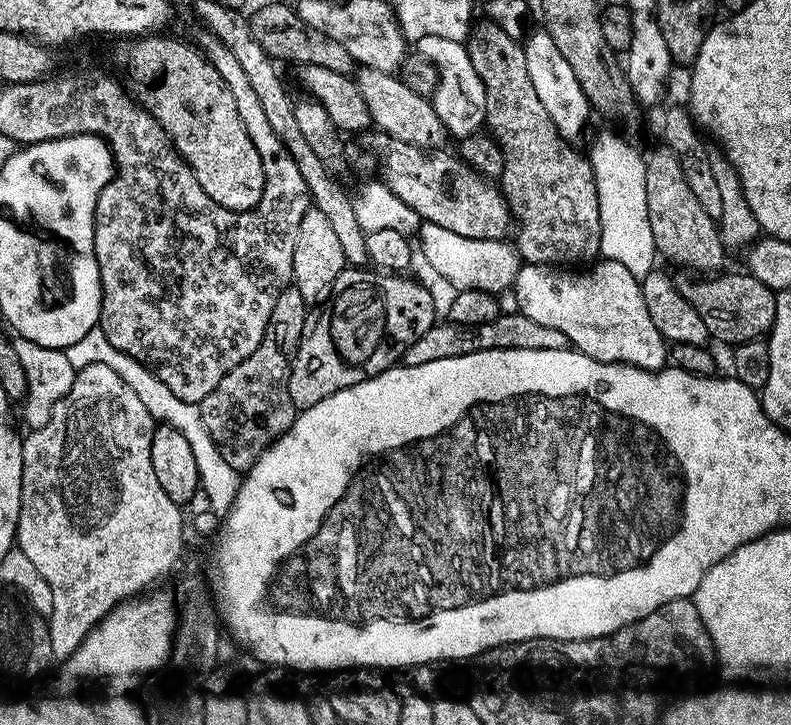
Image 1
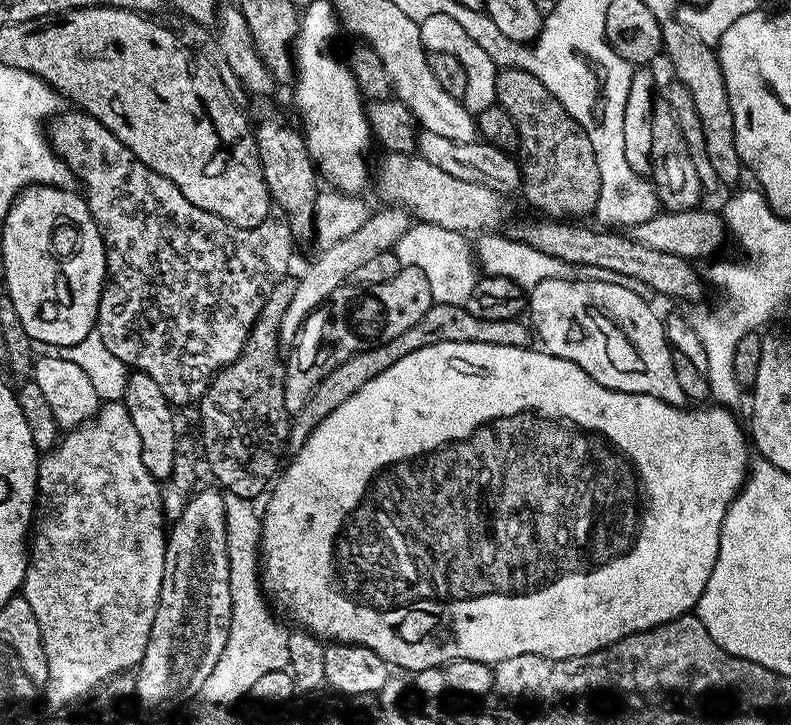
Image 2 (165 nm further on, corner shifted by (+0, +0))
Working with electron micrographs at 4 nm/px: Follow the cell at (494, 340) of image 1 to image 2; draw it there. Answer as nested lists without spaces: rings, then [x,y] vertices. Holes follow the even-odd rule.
[[[433,303],[431,310],[417,324],[410,326],[410,330],[398,334],[398,338],[394,338],[384,345],[376,345],[372,349],[356,352],[352,357],[346,358],[330,374],[326,374],[322,382],[310,394],[306,404],[291,417],[288,429],[288,448],[295,450],[303,446],[310,438],[312,431],[327,416],[334,414],[334,410],[338,410],[338,406],[342,406],[342,402],[346,402],[346,398],[350,398],[350,394],[354,394],[362,386],[366,386],[366,382],[370,382],[370,378],[378,378],[378,374],[382,374],[382,370],[390,370],[390,366],[394,366],[394,362],[398,362],[398,358],[406,358],[406,354],[410,354],[414,350],[422,350],[422,346],[434,346],[438,342],[482,342],[490,346],[527,348],[533,343],[531,340],[534,340],[533,333],[523,319],[490,322],[490,318],[474,318],[474,314],[470,314],[468,307],[463,304]]]

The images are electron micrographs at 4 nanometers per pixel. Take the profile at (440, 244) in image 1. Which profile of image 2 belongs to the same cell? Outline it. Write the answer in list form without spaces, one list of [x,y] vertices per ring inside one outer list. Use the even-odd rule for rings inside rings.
[[[480,234],[474,240],[475,263],[487,275],[501,276],[502,278],[510,278],[510,282],[518,282],[518,286],[522,286],[526,290],[531,290],[534,286],[538,286],[538,282],[546,282],[552,278],[559,280],[597,280],[598,282],[614,282],[618,286],[626,286],[630,290],[634,290],[634,294],[638,294],[638,298],[648,300],[653,295],[653,291],[644,282],[638,281],[636,278],[628,278],[623,274],[616,274],[612,270],[599,269],[597,266],[584,266],[564,262],[562,258],[551,257],[550,254],[544,254],[540,250],[536,250],[526,242],[515,240],[511,235],[506,234]]]

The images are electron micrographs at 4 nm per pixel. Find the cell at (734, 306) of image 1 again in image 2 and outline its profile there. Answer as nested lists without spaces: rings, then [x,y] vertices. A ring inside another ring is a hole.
[[[544,220],[536,224],[522,224],[512,230],[515,240],[526,242],[536,250],[551,257],[562,258],[564,262],[584,266],[597,266],[599,269],[612,270],[616,274],[623,274],[628,278],[636,278],[646,283],[657,295],[680,298],[682,300],[696,300],[702,294],[703,279],[692,268],[693,263],[689,259],[668,254],[654,248],[648,248],[629,236],[618,236],[614,230],[600,230],[598,232],[590,228],[574,226],[572,222],[559,222],[556,220]]]

